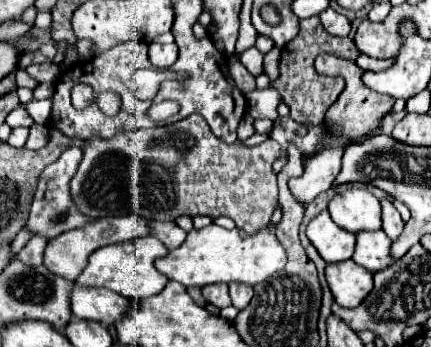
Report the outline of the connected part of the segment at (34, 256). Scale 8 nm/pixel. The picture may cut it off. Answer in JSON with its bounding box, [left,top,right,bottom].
[16,237,48,265]

